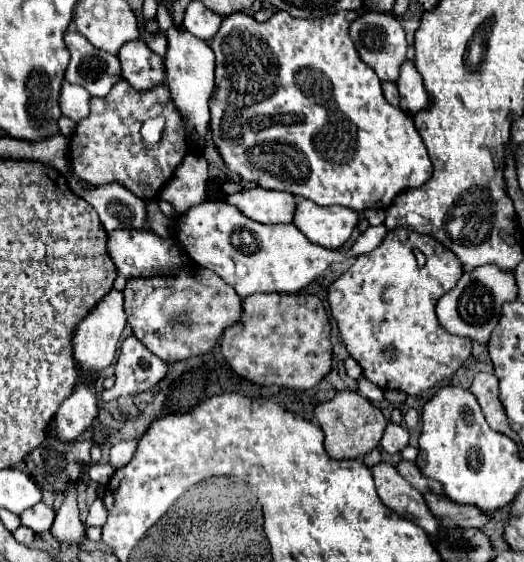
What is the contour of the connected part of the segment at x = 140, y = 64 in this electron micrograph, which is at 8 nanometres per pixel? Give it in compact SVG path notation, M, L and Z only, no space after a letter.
M142 39L124 43L118 51L122 77L136 89L150 89L164 81L164 61L154 55Z

